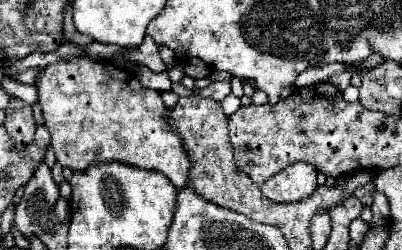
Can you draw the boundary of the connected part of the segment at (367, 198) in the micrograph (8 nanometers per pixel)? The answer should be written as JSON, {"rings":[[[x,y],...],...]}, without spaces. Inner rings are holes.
{"rings":[[[369,182],[369,184],[365,184],[365,186],[361,186],[361,188],[357,188],[357,192],[355,192],[355,196],[363,202],[363,206],[371,206],[373,202],[373,190],[375,190],[375,186],[373,186],[373,182]]]}

